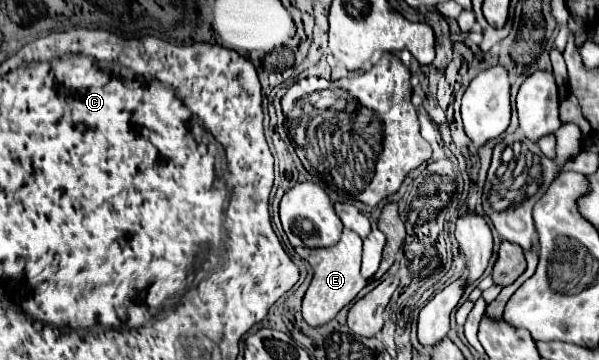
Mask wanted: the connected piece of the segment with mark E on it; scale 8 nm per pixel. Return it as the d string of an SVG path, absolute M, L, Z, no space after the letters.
M344 228L342 238L336 246L332 246L332 248L296 248L296 252L314 270L314 278L312 278L310 288L302 302L302 316L310 326L324 326L330 320L334 320L334 316L344 306L348 306L358 296L358 292L368 284L368 280L364 280L360 274L362 240L352 230Z

